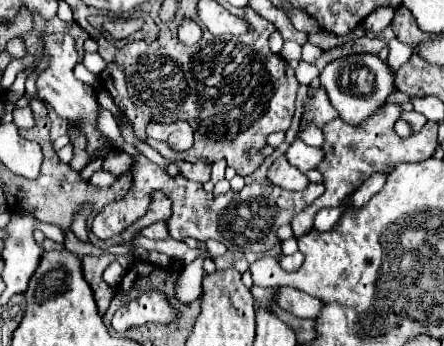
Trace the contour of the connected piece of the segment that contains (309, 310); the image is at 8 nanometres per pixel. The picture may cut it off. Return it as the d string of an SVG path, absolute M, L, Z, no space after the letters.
M278 287L276 301L284 311L290 311L296 317L310 317L310 319L314 319L314 315L318 315L318 311L324 305L320 303L320 299L306 295L304 291L298 291L294 287Z

